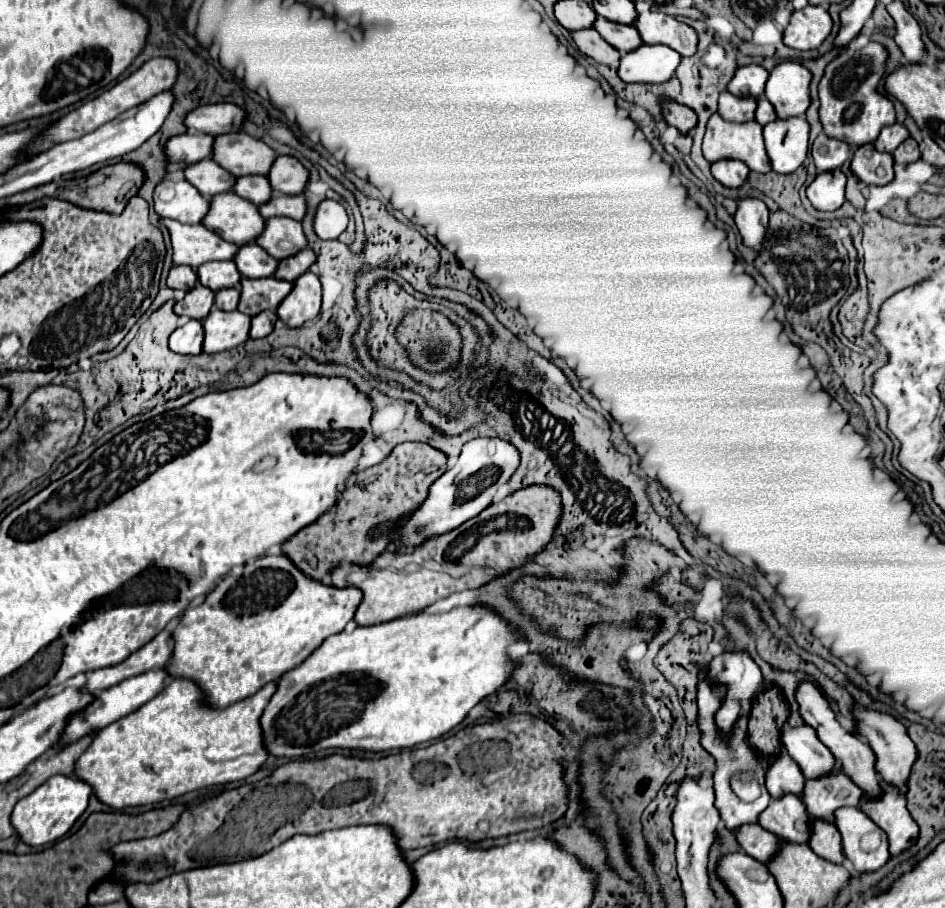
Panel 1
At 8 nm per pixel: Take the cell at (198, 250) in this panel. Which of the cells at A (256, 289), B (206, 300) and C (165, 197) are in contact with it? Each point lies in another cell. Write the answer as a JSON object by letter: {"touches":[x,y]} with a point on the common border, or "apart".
{"A":"apart","B":"apart","C":{"touches":[181,221]}}

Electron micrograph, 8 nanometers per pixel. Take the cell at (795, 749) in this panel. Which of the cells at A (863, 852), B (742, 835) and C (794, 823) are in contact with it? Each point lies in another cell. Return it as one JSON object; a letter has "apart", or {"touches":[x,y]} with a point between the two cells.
{"A":"apart","B":"apart","C":"apart"}

